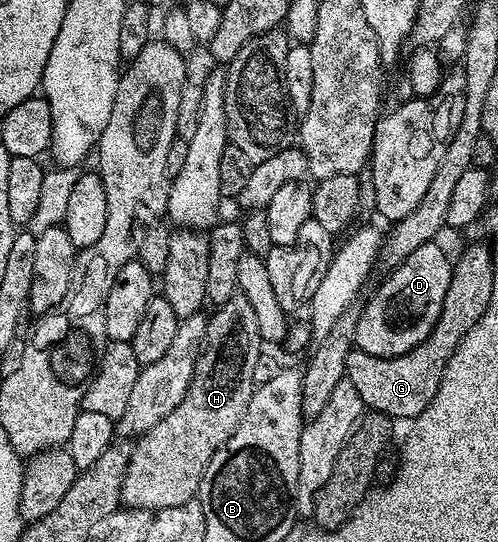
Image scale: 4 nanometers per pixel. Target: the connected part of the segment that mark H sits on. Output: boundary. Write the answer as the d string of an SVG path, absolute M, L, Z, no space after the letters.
M235 293L228 301L219 304L218 311L206 321L206 337L202 351L198 355L198 364L190 382L184 401L168 413L152 429L148 429L133 444L134 452L128 461L128 473L122 486L122 503L128 507L139 507L151 513L157 513L172 505L184 505L199 494L202 478L212 461L212 457L221 447L226 446L232 433L240 425L248 409L248 401L254 396L254 374L256 361L264 354L264 344L260 337L260 325L256 325L256 312L252 309L248 297Z

